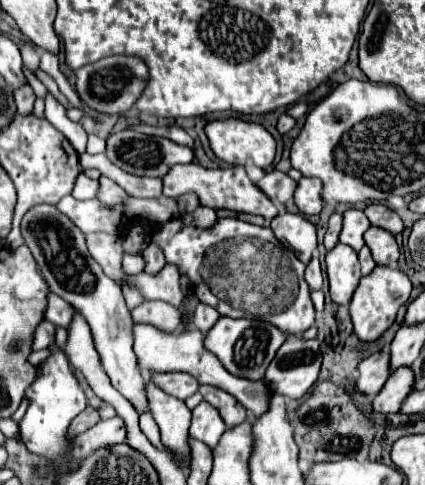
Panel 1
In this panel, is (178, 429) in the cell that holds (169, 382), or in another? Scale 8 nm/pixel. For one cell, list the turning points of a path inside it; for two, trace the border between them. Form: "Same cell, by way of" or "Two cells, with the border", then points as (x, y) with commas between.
Two cells, with the border (148, 379), (152, 381), (152, 384), (155, 384), (159, 389), (167, 393), (167, 395), (184, 400)

